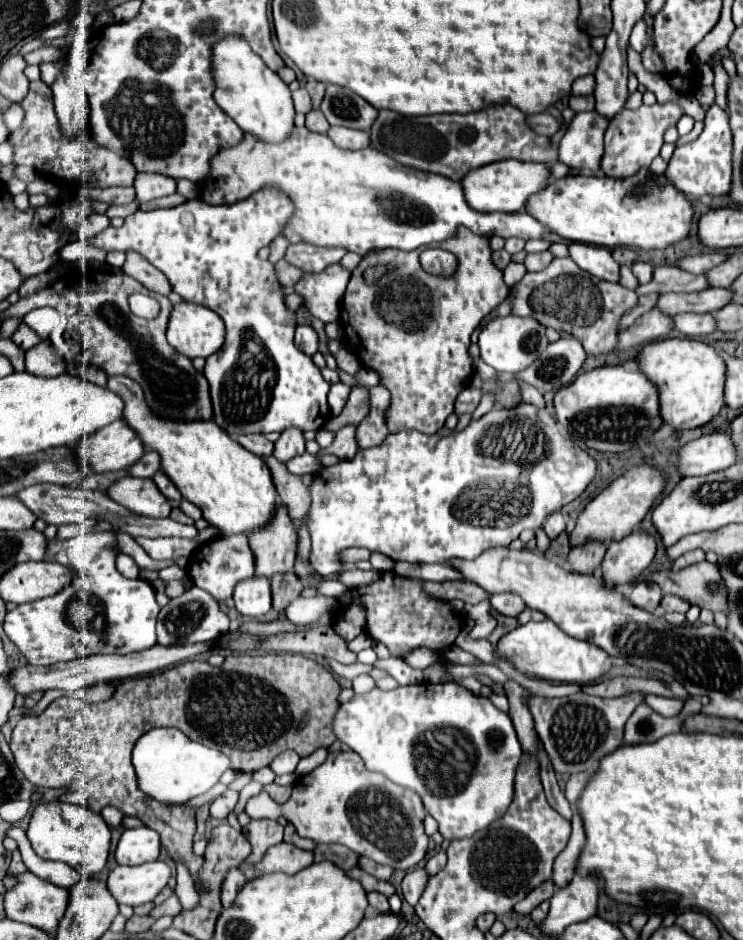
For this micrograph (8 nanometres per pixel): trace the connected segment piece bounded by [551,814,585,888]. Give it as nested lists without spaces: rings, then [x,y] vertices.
[[[573,814],[573,834],[569,838],[569,844],[565,846],[565,850],[555,858],[553,864],[553,884],[557,888],[563,888],[569,884],[569,880],[575,876],[575,862],[577,862],[577,854],[581,854],[581,846],[585,844],[585,832],[581,830],[581,818],[577,818],[577,814]]]

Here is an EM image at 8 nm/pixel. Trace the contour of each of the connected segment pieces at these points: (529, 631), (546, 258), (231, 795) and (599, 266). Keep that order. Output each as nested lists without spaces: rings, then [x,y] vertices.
[[[545,618],[543,622],[529,622],[525,626],[517,626],[499,640],[497,652],[499,656],[509,658],[519,672],[553,682],[589,684],[607,676],[613,668],[613,658],[605,650],[597,648],[591,642],[583,642],[565,634],[549,618]]]
[[[541,252],[541,254],[527,254],[525,266],[527,266],[527,270],[541,270],[541,268],[545,268],[551,260],[553,260],[553,256],[551,256],[549,252]]]
[[[233,790],[226,791],[223,796],[219,796],[217,800],[214,800],[210,806],[210,811],[214,814],[214,818],[225,820],[229,816],[229,812],[233,811],[238,800],[239,792]]]
[[[569,244],[569,256],[581,270],[585,270],[601,280],[609,280],[609,282],[619,280],[617,262],[613,262],[611,252],[605,248],[585,246],[585,244]]]

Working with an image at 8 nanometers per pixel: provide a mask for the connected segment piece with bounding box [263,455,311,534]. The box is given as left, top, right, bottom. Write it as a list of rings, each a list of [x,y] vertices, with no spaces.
[[[273,455],[263,458],[273,474],[273,480],[277,484],[277,490],[281,494],[281,504],[285,506],[285,510],[289,510],[289,518],[293,520],[295,532],[299,534],[301,522],[309,510],[309,482],[311,476],[295,476],[291,474],[285,466],[281,466]]]

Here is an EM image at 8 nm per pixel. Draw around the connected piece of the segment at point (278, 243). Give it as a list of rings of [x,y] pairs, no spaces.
[[[285,236],[275,238],[275,240],[271,242],[271,256],[269,256],[269,260],[271,260],[271,262],[281,260],[281,258],[285,256],[285,250],[287,250],[287,248],[289,248],[289,240],[287,240]]]

